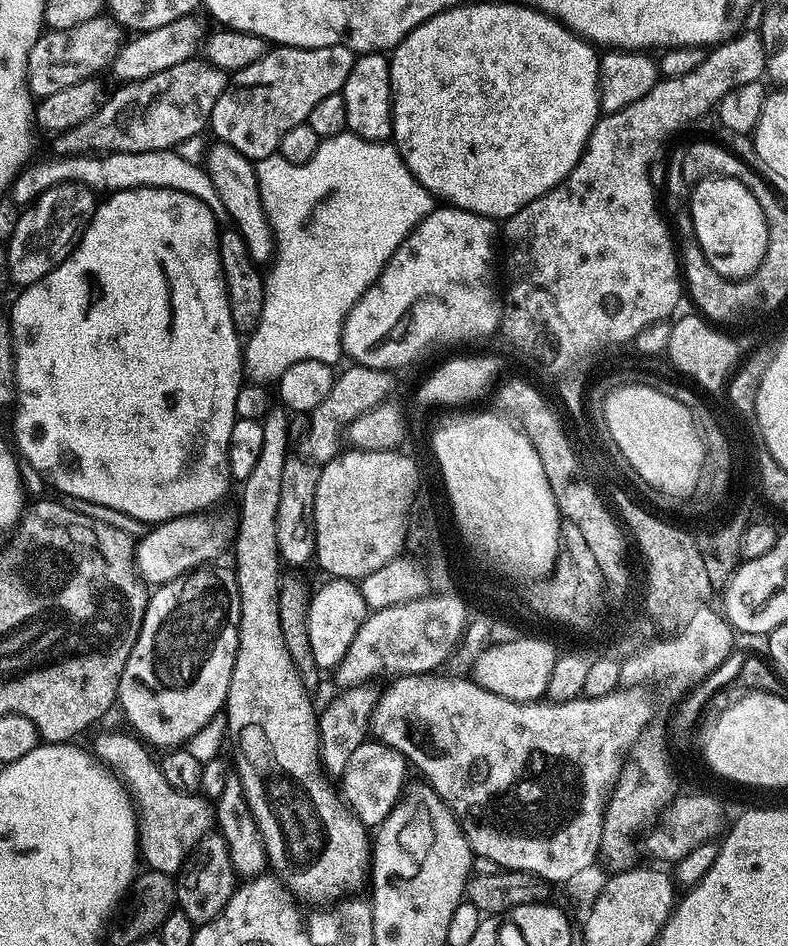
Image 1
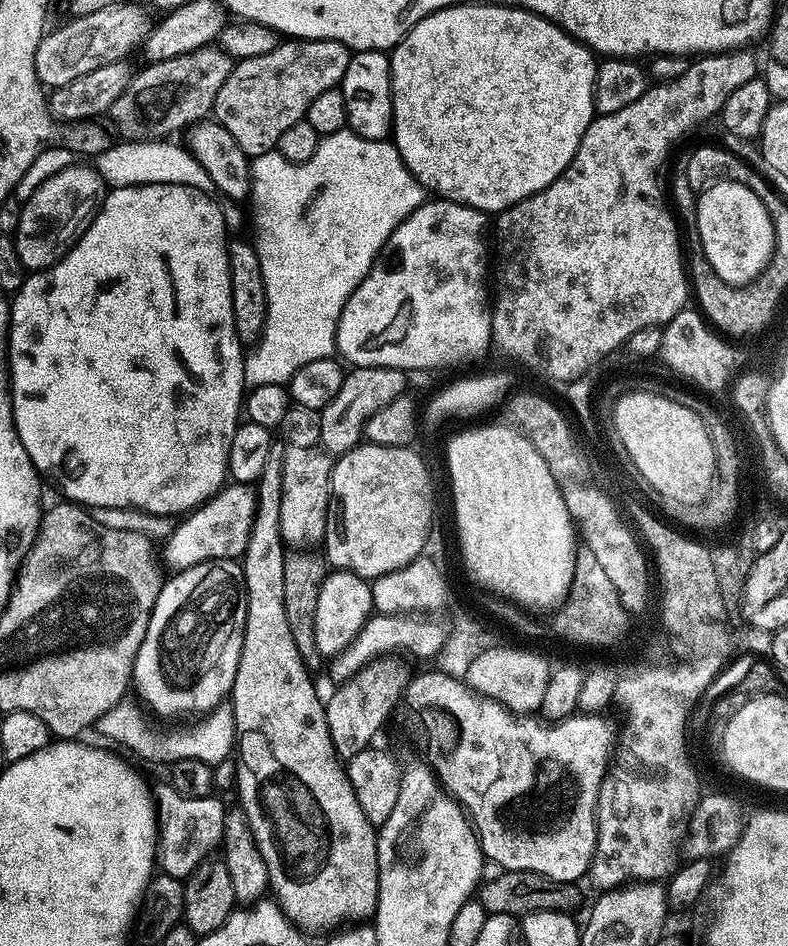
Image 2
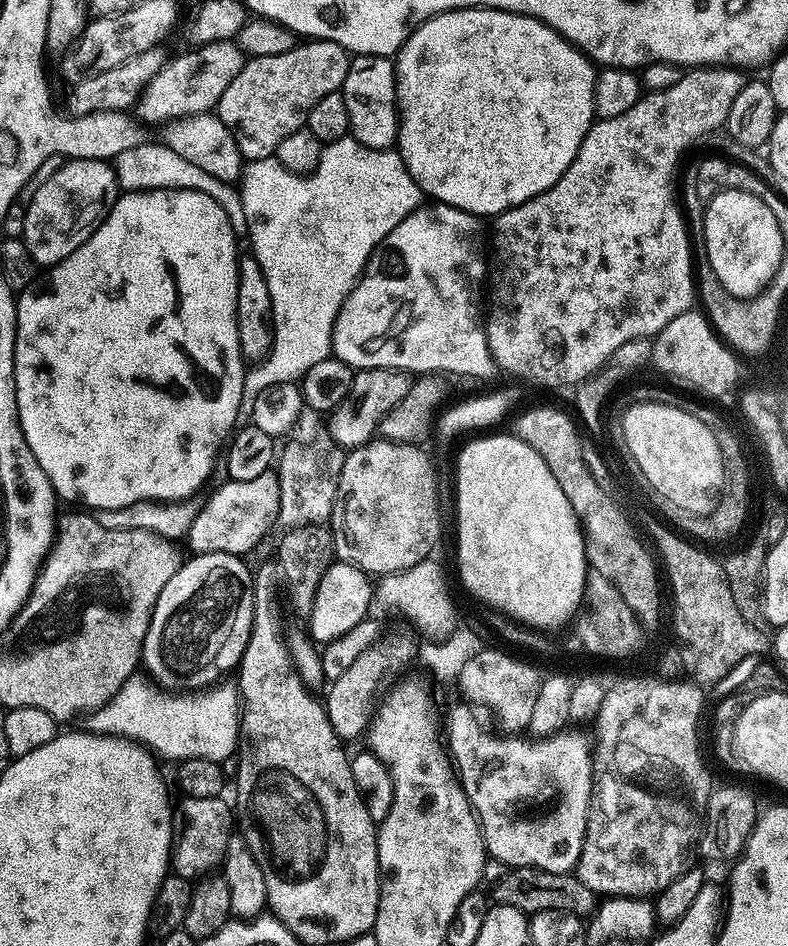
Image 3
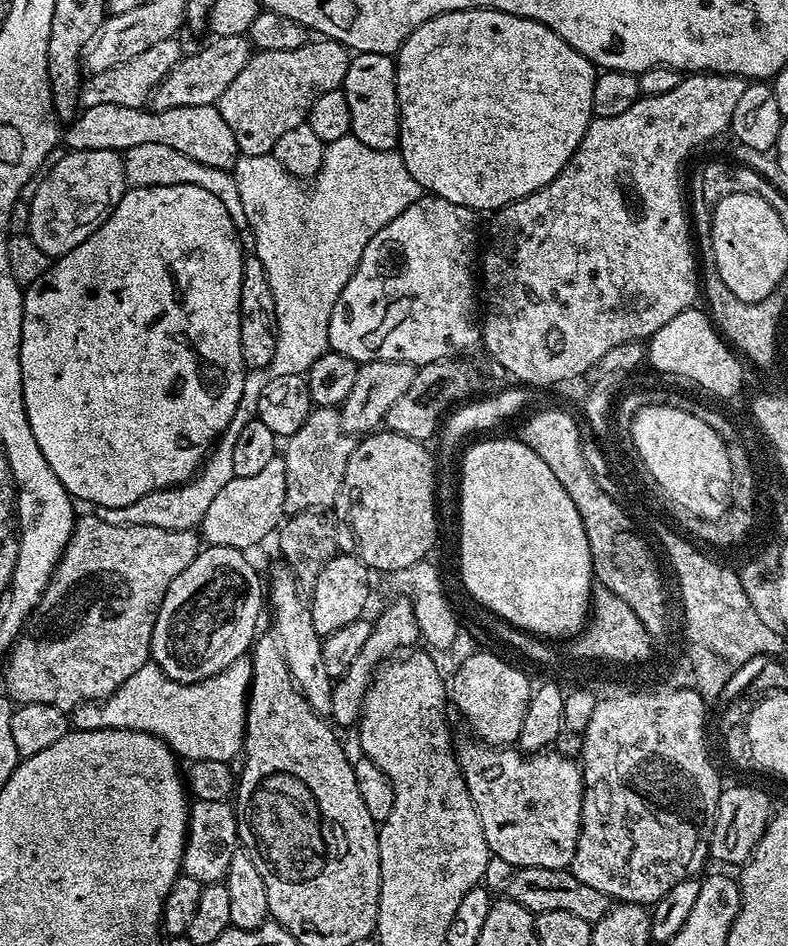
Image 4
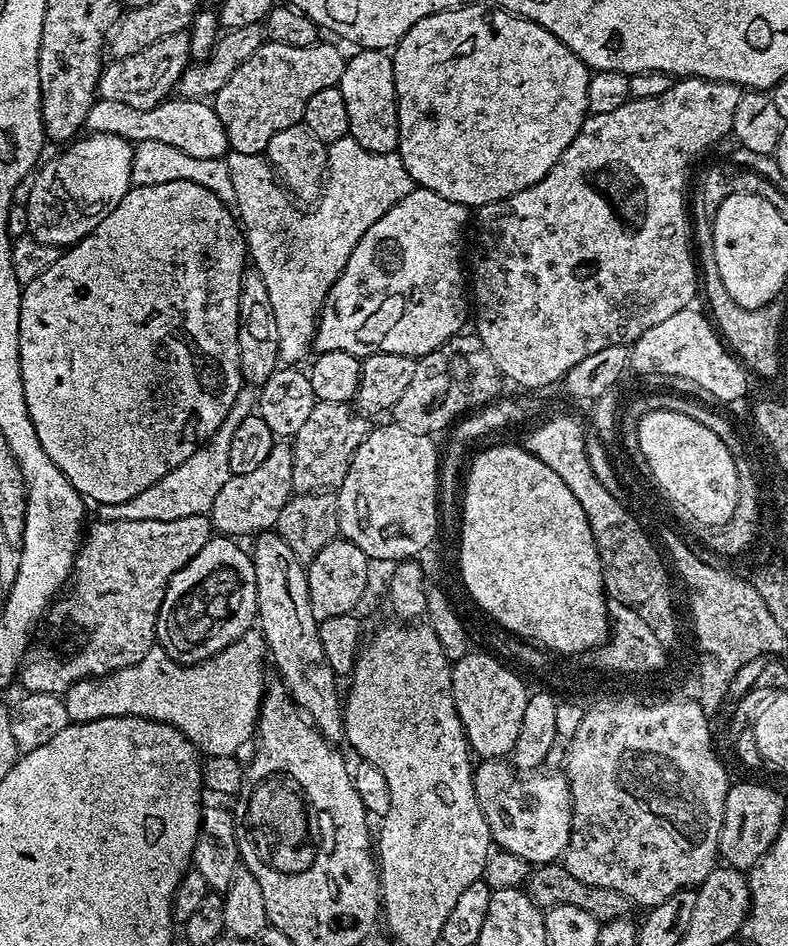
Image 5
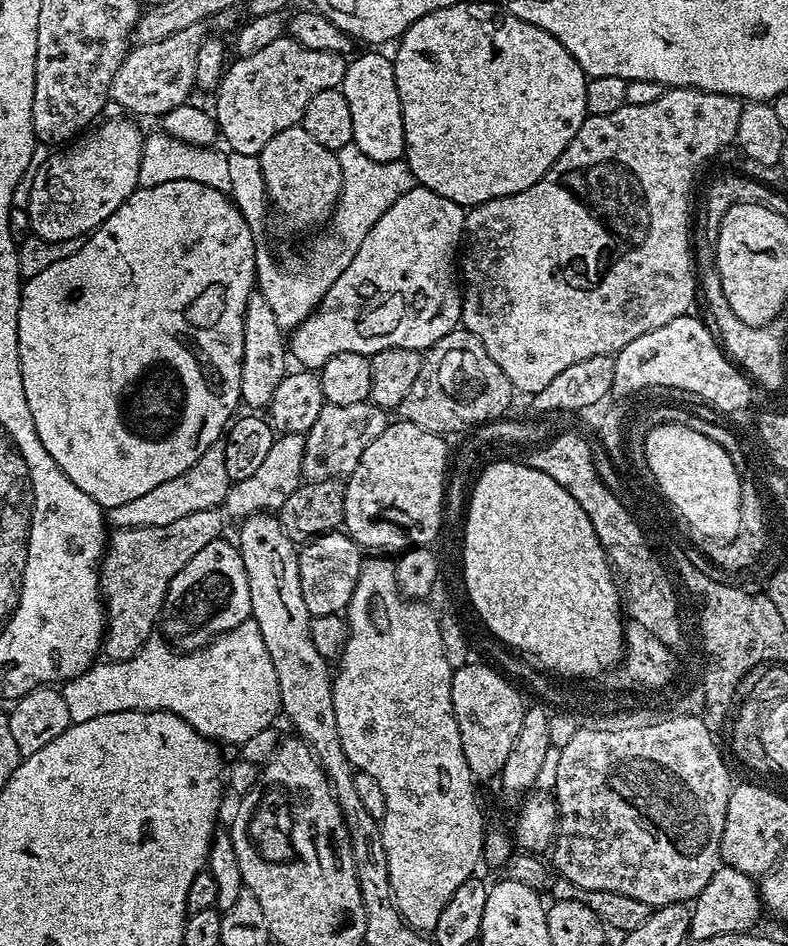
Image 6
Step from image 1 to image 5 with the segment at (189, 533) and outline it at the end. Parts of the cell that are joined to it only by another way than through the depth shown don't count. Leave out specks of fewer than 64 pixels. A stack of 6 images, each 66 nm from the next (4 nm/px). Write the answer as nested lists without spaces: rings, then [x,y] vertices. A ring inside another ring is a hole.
[[[284,442],[273,445],[271,453],[267,455],[266,462],[254,470],[254,474],[232,475],[226,486],[218,493],[218,498],[214,500],[210,513],[213,529],[224,538],[241,538],[240,536],[255,537],[257,534],[267,533],[275,529],[278,514],[286,506],[286,502],[292,499],[292,483],[294,482],[294,458],[291,447]]]

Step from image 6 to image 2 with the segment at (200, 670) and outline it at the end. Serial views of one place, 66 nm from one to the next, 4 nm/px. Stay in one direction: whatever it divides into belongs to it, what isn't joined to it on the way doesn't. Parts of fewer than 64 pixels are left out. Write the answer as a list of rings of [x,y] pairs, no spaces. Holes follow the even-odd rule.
[[[129,702],[115,704],[102,718],[97,720],[94,728],[108,740],[114,740],[132,751],[137,752],[144,760],[181,760],[194,758],[214,765],[233,755],[236,742],[236,719],[232,713],[231,703],[225,702],[219,708],[213,708],[203,717],[201,724],[196,724],[186,732],[176,732],[170,736],[158,736],[140,716],[140,712]]]

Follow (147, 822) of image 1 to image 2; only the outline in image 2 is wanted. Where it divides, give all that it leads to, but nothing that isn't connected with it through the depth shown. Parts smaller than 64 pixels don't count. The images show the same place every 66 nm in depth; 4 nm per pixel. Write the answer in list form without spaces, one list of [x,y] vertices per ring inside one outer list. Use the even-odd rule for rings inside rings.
[[[161,782],[156,792],[154,788],[154,808],[162,821],[158,828],[154,860],[161,873],[183,881],[199,864],[213,855],[215,847],[217,849],[221,845],[226,804],[216,799],[215,795],[186,798],[167,782]]]

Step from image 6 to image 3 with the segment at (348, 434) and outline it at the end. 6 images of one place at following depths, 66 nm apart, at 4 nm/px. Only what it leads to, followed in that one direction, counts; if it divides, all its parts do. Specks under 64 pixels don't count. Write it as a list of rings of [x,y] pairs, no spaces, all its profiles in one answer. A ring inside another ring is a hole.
[[[310,407],[303,409],[283,443],[278,452],[278,467],[275,469],[280,491],[276,510],[278,524],[284,530],[308,530],[313,526],[327,525],[334,516],[336,487],[344,465],[345,449],[339,448],[332,441],[325,417]]]

